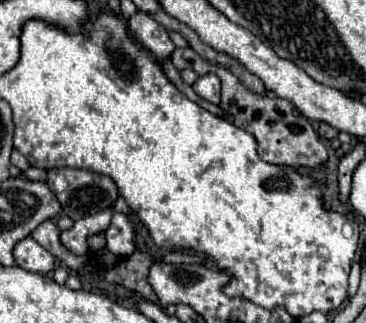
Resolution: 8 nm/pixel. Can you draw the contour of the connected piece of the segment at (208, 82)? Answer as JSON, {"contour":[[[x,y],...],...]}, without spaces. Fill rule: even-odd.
{"contour":[[[213,72],[199,76],[197,82],[193,84],[193,90],[195,90],[201,98],[205,98],[205,100],[209,100],[209,102],[213,102],[213,104],[219,104],[219,100],[221,100],[221,80],[219,80],[219,76],[213,74]]]}

